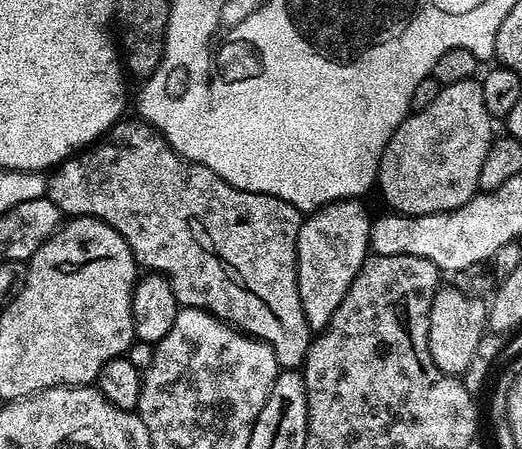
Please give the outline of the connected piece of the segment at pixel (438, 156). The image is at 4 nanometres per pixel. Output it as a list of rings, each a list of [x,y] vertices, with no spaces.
[[[467,78],[461,82],[449,82],[443,87],[440,95],[428,108],[425,110],[417,110],[411,115],[401,126],[396,130],[396,134],[392,137],[390,143],[390,154],[396,157],[396,163],[392,167],[387,167],[386,173],[382,178],[382,186],[384,182],[384,198],[389,202],[391,209],[398,214],[433,214],[434,212],[446,212],[458,208],[462,204],[466,204],[475,198],[478,193],[480,184],[480,173],[482,172],[482,164],[486,164],[486,156],[490,152],[494,141],[494,133],[492,134],[492,125],[494,119],[492,114],[486,108],[484,103],[484,88],[476,78]]]

